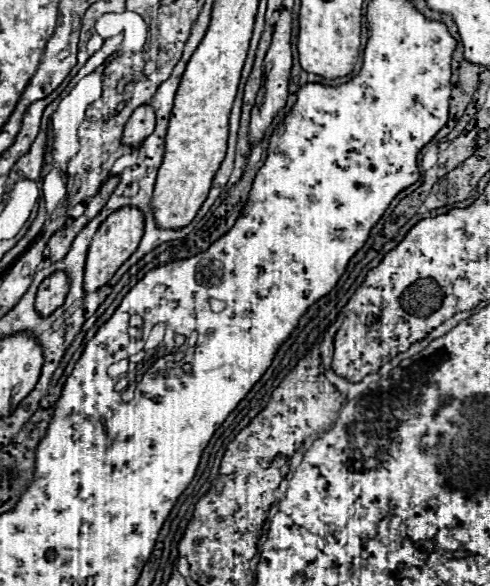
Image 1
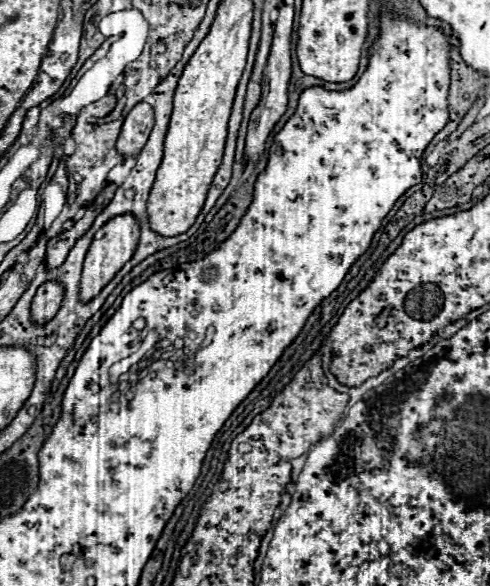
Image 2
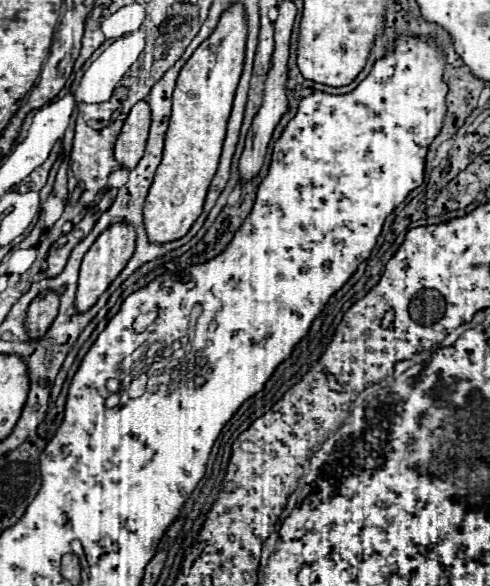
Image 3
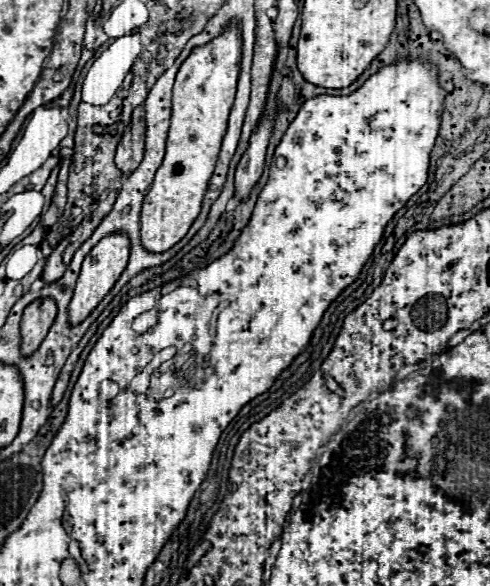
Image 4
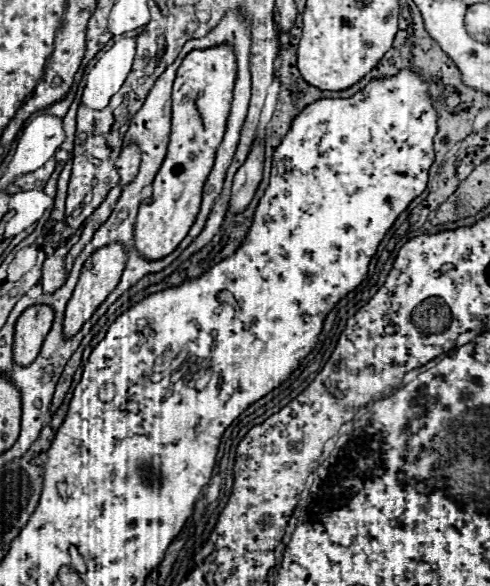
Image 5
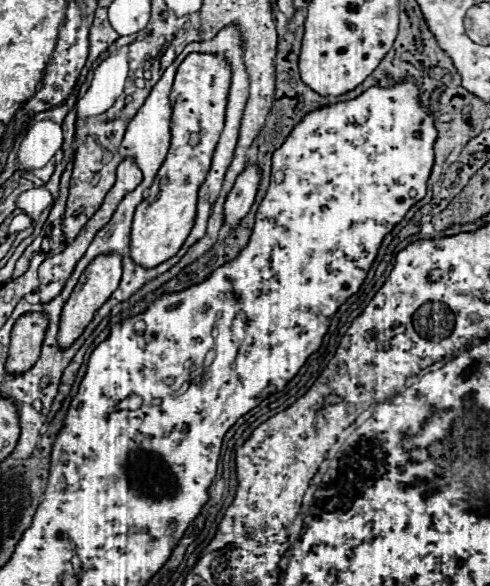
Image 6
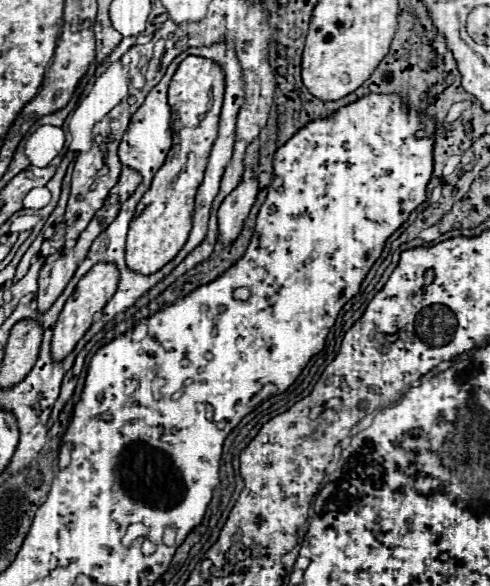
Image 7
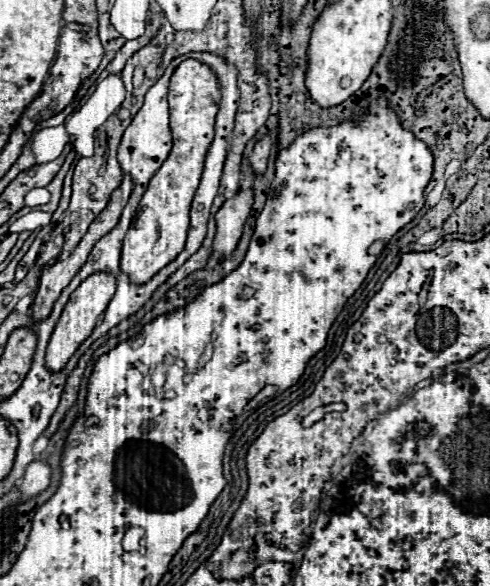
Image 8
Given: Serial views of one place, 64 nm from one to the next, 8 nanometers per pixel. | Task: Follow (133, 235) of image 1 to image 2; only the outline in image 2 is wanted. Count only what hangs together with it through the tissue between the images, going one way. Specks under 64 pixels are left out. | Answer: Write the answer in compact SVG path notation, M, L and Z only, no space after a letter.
M122 214L112 218L110 222L106 222L94 236L92 246L86 254L84 260L84 268L82 268L82 280L80 280L80 300L86 304L90 302L94 296L98 296L98 292L102 292L102 288L116 276L116 272L132 258L136 244L140 238L140 230L138 230L138 222L134 216L130 214Z

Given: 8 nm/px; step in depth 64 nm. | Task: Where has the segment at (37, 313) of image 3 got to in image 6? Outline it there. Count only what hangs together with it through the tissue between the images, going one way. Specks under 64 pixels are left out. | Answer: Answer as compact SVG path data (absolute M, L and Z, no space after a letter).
M40 312L24 314L16 320L12 328L10 350L8 350L8 360L6 360L8 374L14 376L14 374L28 372L36 364L46 328L48 328L48 318Z

